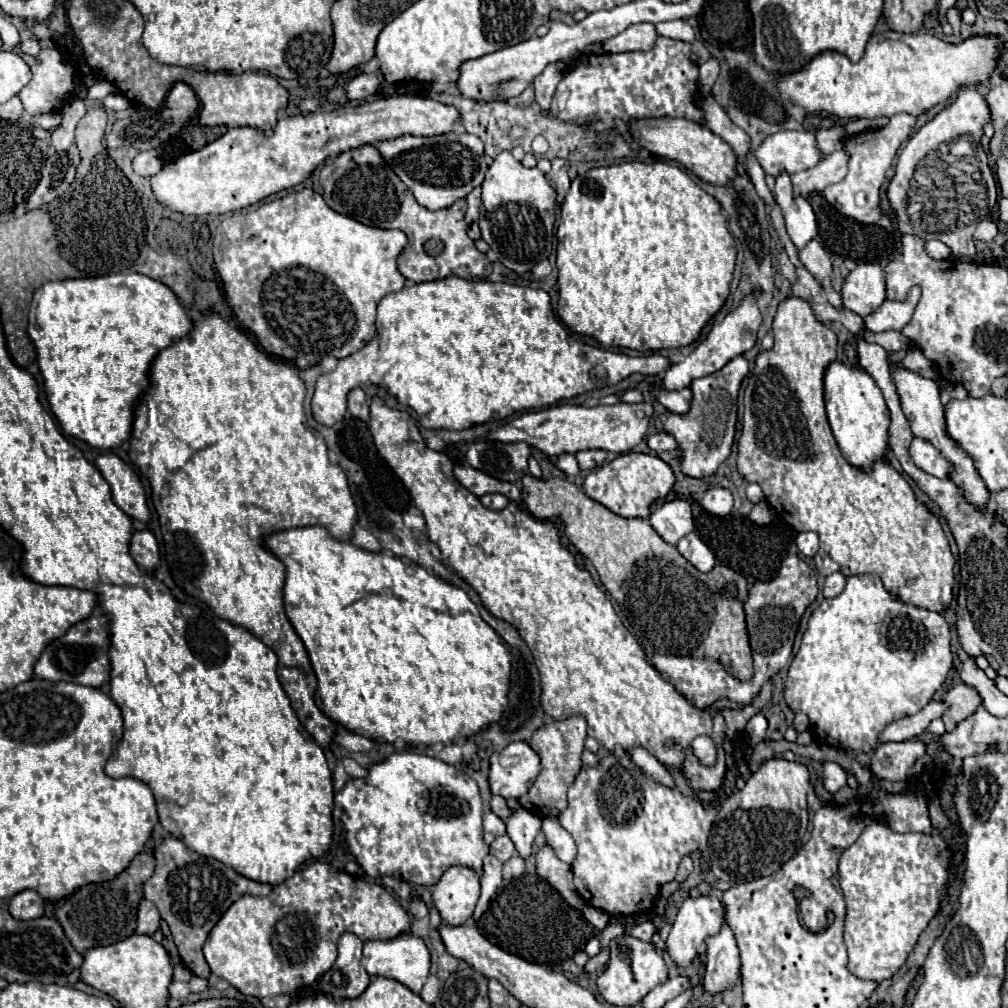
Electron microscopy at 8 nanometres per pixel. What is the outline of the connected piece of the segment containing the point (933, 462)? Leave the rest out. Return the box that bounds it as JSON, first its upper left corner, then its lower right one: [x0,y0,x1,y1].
[909,438,951,478]

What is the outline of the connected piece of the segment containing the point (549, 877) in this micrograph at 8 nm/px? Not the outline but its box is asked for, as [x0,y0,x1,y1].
[535,846,585,910]

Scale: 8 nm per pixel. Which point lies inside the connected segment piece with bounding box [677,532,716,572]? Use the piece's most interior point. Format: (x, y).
(691, 547)

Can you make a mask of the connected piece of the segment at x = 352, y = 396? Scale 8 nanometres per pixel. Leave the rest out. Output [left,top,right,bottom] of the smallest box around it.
[347,388,369,420]

